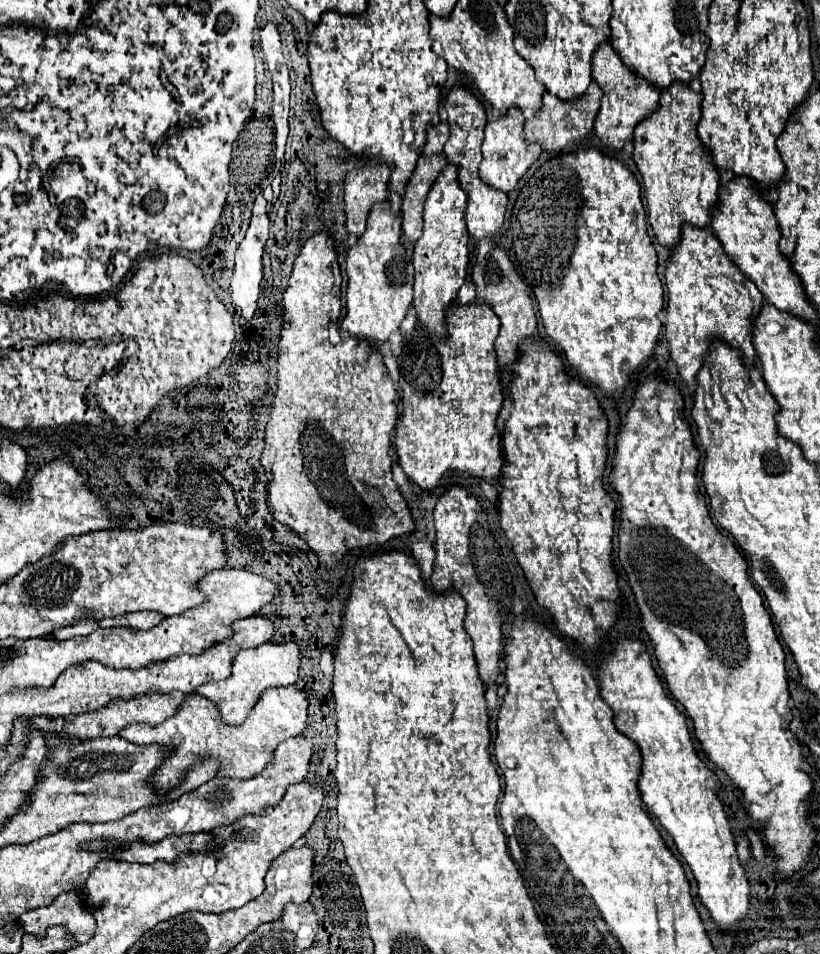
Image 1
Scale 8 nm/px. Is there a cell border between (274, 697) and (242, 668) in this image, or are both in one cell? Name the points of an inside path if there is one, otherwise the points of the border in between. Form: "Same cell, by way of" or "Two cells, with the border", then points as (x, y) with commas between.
Two cells, with the border (192, 695), (203, 695), (203, 698), (210, 700), (218, 709), (218, 721), (221, 724), (240, 726), (265, 690), (296, 685)

